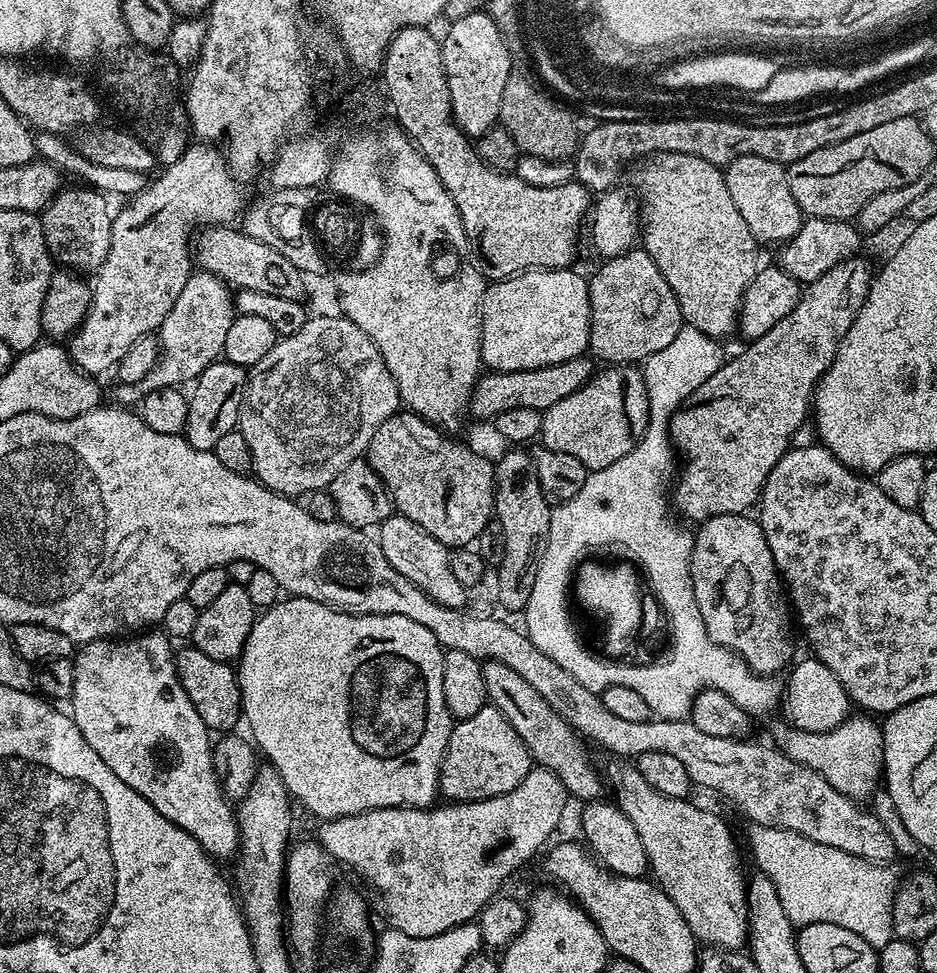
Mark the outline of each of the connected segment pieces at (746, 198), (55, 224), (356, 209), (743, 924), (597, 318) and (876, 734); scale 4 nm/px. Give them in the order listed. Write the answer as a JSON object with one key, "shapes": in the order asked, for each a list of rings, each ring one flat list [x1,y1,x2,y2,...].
{"shapes":[[[742,155,725,167,724,181,738,214,745,219,746,226,759,243,787,243,801,228,804,215,790,191,785,165,757,155]],[[61,187,42,211,40,221,48,252,57,265,80,274,92,274,102,266,108,249,113,213,108,212,109,197,95,188]],[[331,198,311,209,310,231,319,254,327,267,334,270,361,272,376,264,384,249,384,237,371,212,343,199]],[[623,758,608,761,607,787,609,784,616,791,616,807,634,822,655,883,678,906,701,945,716,950,743,949,748,942,748,885,727,822,704,808,695,808,691,799,670,798,654,790,635,763]],[[636,246,621,256,610,256,588,280,590,298,590,338,588,352,608,366,636,366,649,360,662,346,670,346,684,324,670,290,670,282,662,278,662,270,654,266,654,258]],[[852,714,828,732,812,733,791,726,780,732,778,748,794,762,817,771,832,786,849,799,864,802,882,780,884,770,884,734,881,725,868,714]]]}

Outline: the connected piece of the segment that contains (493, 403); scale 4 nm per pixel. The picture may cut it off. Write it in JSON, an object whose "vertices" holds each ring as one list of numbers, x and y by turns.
{"vertices":[[587,355,575,356,554,366,542,366,534,370,514,370,513,372,485,371,472,388,472,398,468,402,468,412,476,420,495,421,498,414,506,410,538,410,545,412,554,402,562,402,594,374,593,361]]}

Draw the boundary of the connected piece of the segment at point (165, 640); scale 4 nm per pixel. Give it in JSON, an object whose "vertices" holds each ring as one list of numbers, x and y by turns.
{"vertices":[[148,630,131,638,95,640,75,653,72,669,74,688,70,715,90,750,114,770,116,779,122,781,125,788,146,798,162,818,170,818,174,826,186,830,209,856,235,857,240,843,236,813,216,777,212,761,213,741,208,740,210,730,202,718,198,718,198,710,194,710,190,698,186,698,186,690,182,690,182,682,176,673,173,641,160,630]]}

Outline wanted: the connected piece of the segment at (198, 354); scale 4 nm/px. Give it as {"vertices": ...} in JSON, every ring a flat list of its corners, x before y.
{"vertices":[[203,270,193,271,186,282,182,294,178,294,174,306,170,306,170,314,160,323,158,339,160,355,154,370,142,378,137,384,117,383,112,396,117,405,136,406,150,390,159,388,180,388,195,381,197,376,206,370,206,366,215,364,221,359,226,346,226,333,230,330,234,319,234,292,214,274]]}

